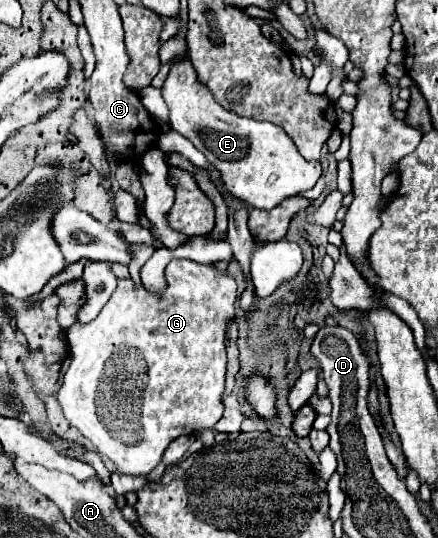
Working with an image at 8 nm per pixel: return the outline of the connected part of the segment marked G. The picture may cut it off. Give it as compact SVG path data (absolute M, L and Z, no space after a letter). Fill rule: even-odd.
M173 259L173 261L169 261L169 265L165 267L165 277L167 277L167 291L163 295L151 295L143 287L135 289L131 279L119 279L119 285L113 291L109 303L101 309L101 313L91 323L85 323L85 325L77 323L77 325L67 329L69 351L71 351L71 365L69 365L69 371L63 377L63 385L59 389L57 399L61 403L61 409L63 409L65 417L67 417L67 421L75 421L75 427L79 427L79 431L95 445L99 455L109 457L115 463L115 471L123 473L123 475L147 477L163 461L163 453L165 453L167 445L173 439L177 439L183 433L191 435L191 433L201 431L201 429L213 429L215 423L221 419L221 413L223 413L221 397L223 397L223 391L225 391L225 365L227 365L227 357L225 357L225 325L227 325L229 319L235 317L237 283L227 271L219 273L211 265L201 265L201 263L195 263L191 259ZM125 431L135 431L135 433L139 433L141 439L137 443L123 443L121 435Z

